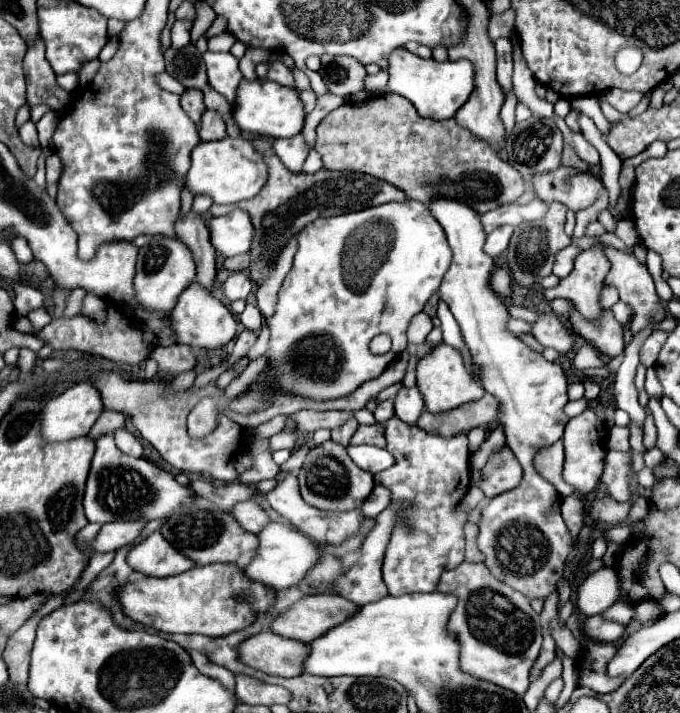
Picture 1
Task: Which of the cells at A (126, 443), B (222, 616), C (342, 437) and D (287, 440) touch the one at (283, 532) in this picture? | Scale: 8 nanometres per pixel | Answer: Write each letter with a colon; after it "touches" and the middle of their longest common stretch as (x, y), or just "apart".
A: apart
B: touches (258, 581)
C: apart
D: apart

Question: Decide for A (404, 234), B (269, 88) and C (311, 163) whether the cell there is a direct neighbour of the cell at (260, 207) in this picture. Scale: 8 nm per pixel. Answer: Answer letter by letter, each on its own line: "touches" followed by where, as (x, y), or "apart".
A: touches (351, 211)
B: touches (262, 136)
C: touches (311, 173)

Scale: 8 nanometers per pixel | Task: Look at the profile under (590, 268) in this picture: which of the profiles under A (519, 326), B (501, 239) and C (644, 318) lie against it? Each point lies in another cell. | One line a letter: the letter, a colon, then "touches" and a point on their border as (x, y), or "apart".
A: apart
B: apart
C: touches (610, 263)

